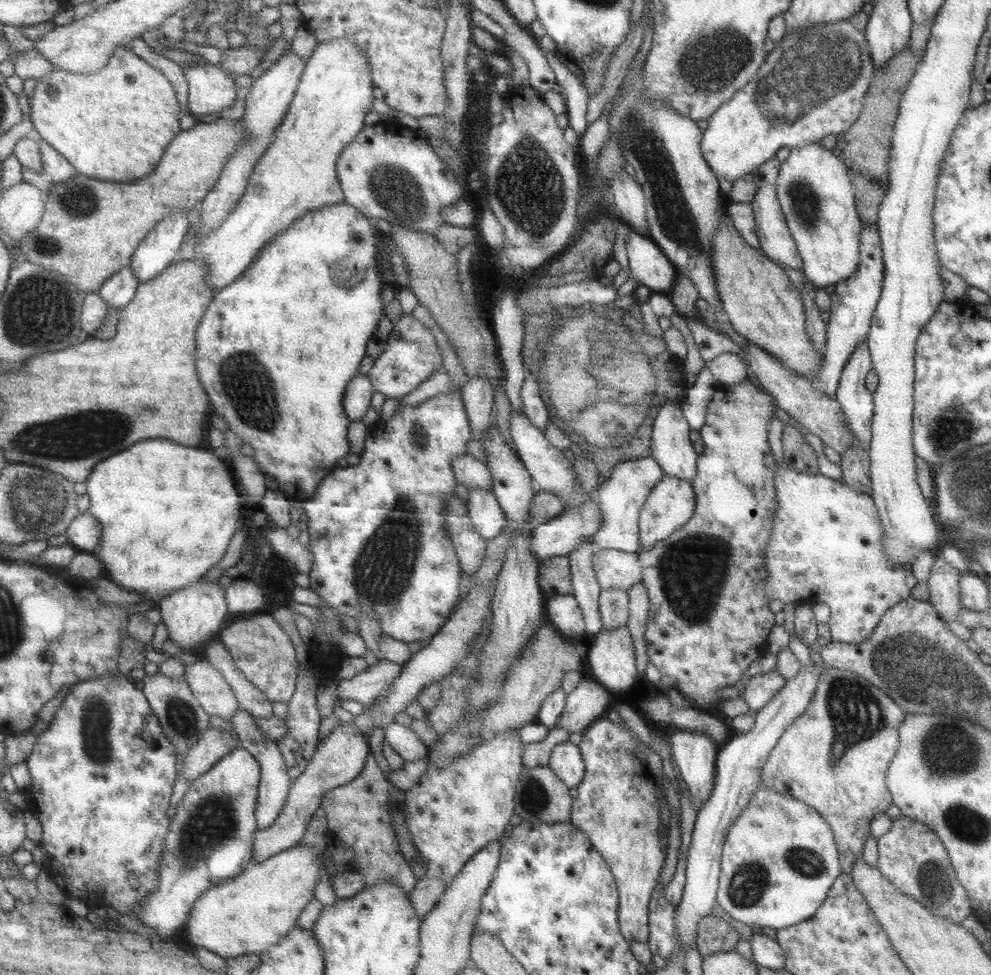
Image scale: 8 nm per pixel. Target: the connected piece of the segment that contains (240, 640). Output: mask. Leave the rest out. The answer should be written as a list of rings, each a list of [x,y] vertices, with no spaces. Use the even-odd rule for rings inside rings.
[[[256,614],[252,618],[236,620],[229,628],[223,630],[221,638],[228,645],[239,667],[246,673],[247,678],[256,684],[268,698],[274,702],[289,703],[298,692],[300,664],[296,646],[290,634],[276,622],[270,614]]]

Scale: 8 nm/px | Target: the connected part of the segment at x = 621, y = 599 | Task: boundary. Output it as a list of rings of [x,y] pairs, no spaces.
[[[618,589],[601,590],[599,596],[602,627],[612,630],[627,626],[630,617],[629,593]]]

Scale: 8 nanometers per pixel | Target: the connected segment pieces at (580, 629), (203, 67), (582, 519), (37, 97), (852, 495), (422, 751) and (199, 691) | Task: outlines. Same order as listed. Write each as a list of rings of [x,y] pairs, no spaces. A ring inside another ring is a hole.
[[[556,595],[546,602],[545,619],[566,638],[586,640],[582,610],[574,595]]]
[[[196,64],[186,69],[186,75],[191,86],[190,113],[198,121],[201,114],[222,112],[238,100],[238,84],[220,64]]]
[[[592,496],[589,502],[585,502],[579,508],[573,508],[566,513],[555,516],[549,522],[544,522],[531,530],[530,551],[538,561],[551,557],[570,555],[574,548],[580,546],[586,539],[592,540],[593,534],[600,528],[601,516],[597,501]]]
[[[119,46],[118,50],[110,60],[110,65],[98,73],[92,75],[76,74],[64,70],[56,70],[48,78],[39,80],[35,92],[31,98],[31,108],[33,111],[33,121],[37,128],[38,136],[45,139],[48,143],[54,145],[66,158],[74,162],[74,166],[92,178],[98,180],[112,180],[112,182],[136,182],[142,178],[152,176],[156,169],[160,166],[166,150],[170,148],[170,144],[174,142],[174,134],[179,136],[182,131],[182,116],[186,113],[182,108],[182,102],[178,98],[178,92],[172,80],[156,69],[152,64],[148,63],[135,50]]]
[[[787,463],[785,467],[777,467],[774,475],[774,484],[777,492],[778,508],[775,510],[773,518],[773,531],[768,540],[768,547],[764,553],[764,562],[768,568],[768,579],[766,583],[760,587],[760,592],[769,596],[769,600],[780,600],[782,604],[792,604],[793,602],[801,605],[812,604],[816,605],[818,602],[824,602],[830,607],[832,614],[830,615],[829,632],[831,633],[831,641],[845,642],[850,644],[860,644],[864,642],[873,630],[876,629],[878,622],[882,620],[884,614],[896,606],[898,602],[906,600],[911,596],[912,588],[919,582],[913,574],[912,564],[910,565],[894,565],[889,563],[886,553],[882,551],[882,537],[885,534],[883,526],[881,525],[881,518],[878,516],[874,499],[869,493],[856,492],[852,490],[843,481],[837,481],[822,474],[806,474],[790,468]]]
[[[393,722],[384,732],[385,740],[404,760],[418,762],[428,756],[430,747],[410,727]]]
[[[209,660],[190,665],[187,678],[202,706],[212,715],[232,720],[241,709],[237,692],[226,675]]]

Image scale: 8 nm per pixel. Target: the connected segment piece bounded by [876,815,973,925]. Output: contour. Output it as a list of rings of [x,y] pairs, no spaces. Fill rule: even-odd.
[[[900,815],[892,827],[877,840],[879,861],[877,869],[893,887],[925,906],[930,912],[962,925],[973,914],[967,890],[960,884],[949,854],[938,835],[922,822]]]

